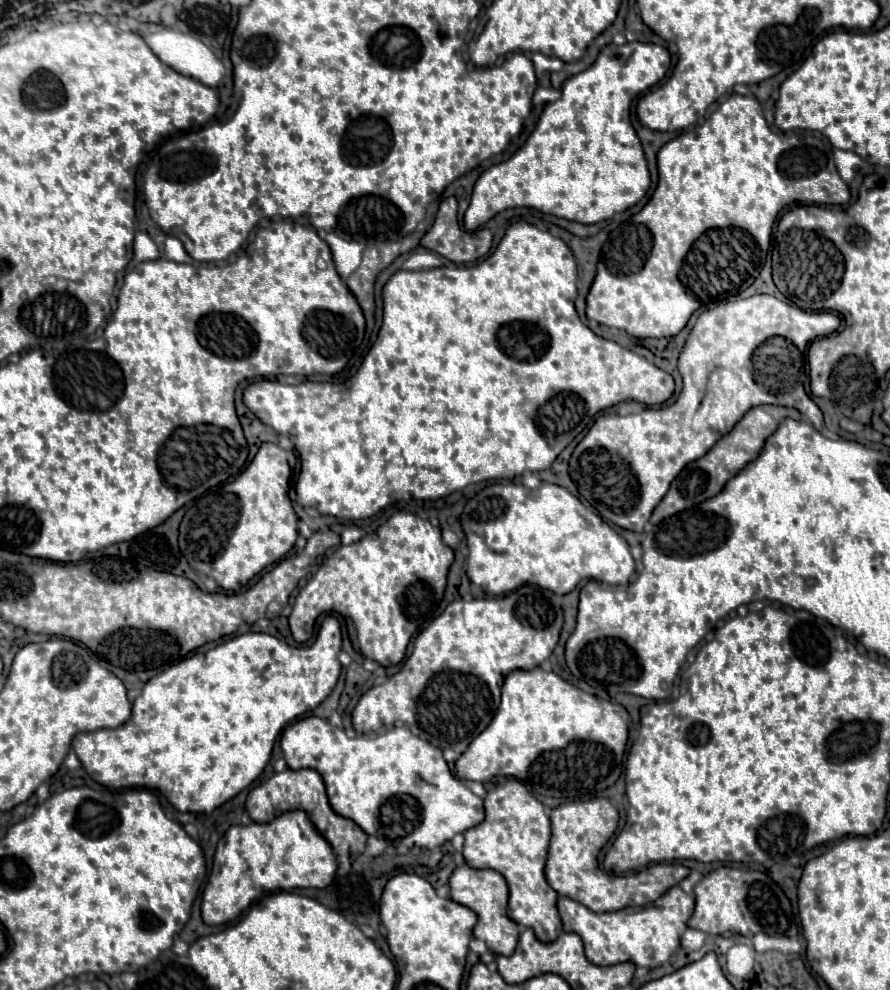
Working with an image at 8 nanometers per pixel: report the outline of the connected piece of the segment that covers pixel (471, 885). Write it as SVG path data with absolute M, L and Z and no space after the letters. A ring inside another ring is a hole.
M463 864L453 870L449 878L449 886L451 886L451 900L471 908L479 918L479 922L473 928L473 936L483 940L493 954L511 956L519 940L519 924L507 916L509 888L507 888L505 878L495 870L479 870L479 868L471 868Z

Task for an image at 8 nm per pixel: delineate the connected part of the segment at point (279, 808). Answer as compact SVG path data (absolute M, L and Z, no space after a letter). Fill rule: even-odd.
M287 768L287 770L271 776L265 784L261 784L249 792L247 802L245 802L245 810L251 816L251 820L259 822L259 824L271 822L277 816L281 816L283 812L305 810L309 814L311 822L317 826L317 830L329 840L329 844L337 856L343 854L343 840L347 842L351 854L361 854L365 850L365 844L367 844L367 834L353 820L343 818L343 816L333 812L333 808L327 802L323 778L311 768L303 768L303 770L289 770Z

